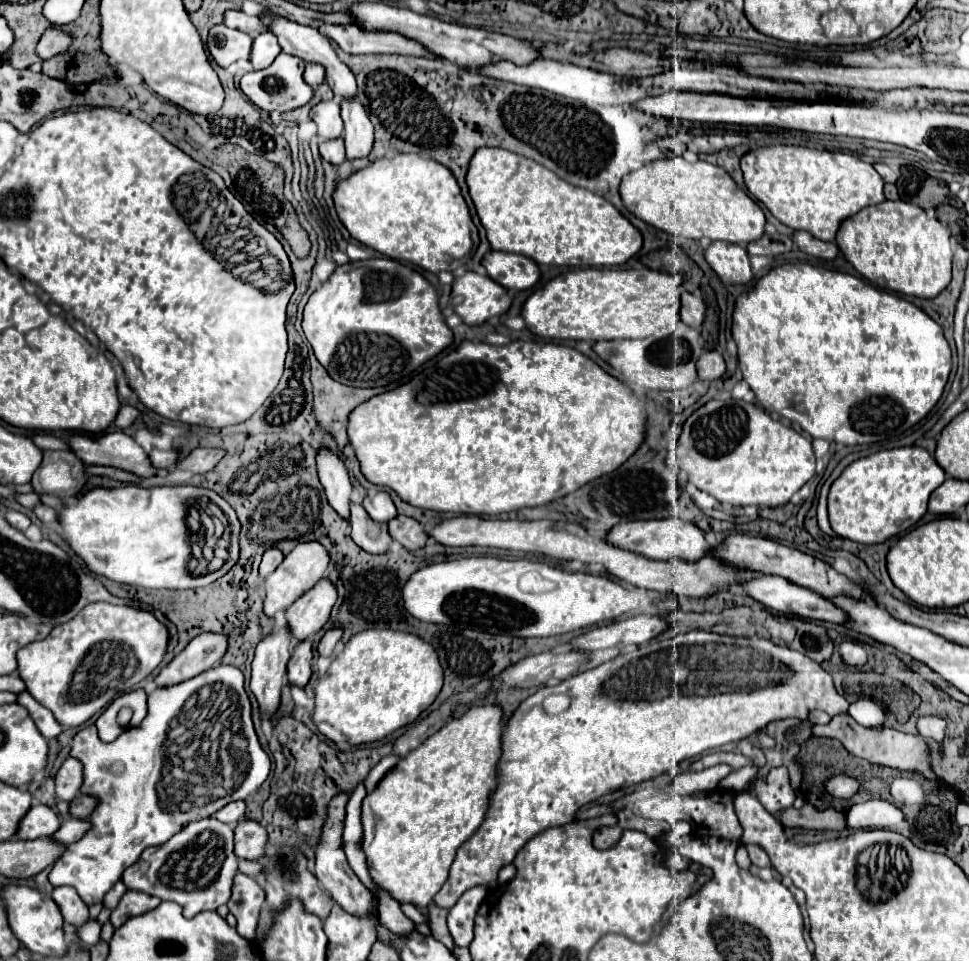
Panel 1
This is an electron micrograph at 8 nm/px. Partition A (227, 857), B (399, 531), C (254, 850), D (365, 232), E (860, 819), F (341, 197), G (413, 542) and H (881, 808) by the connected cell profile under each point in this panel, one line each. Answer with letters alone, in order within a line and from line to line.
A
B G
C
D F
E H

